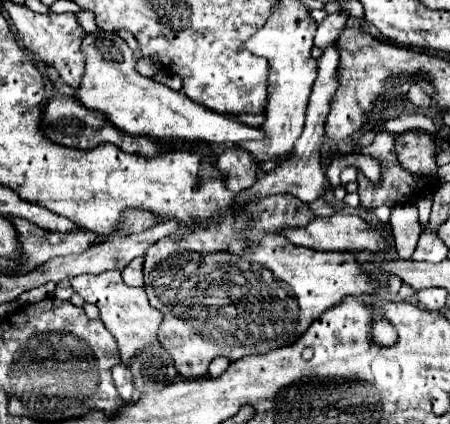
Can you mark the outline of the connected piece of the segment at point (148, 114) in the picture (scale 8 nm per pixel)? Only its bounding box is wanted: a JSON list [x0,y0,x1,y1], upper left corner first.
[75,30,263,146]

